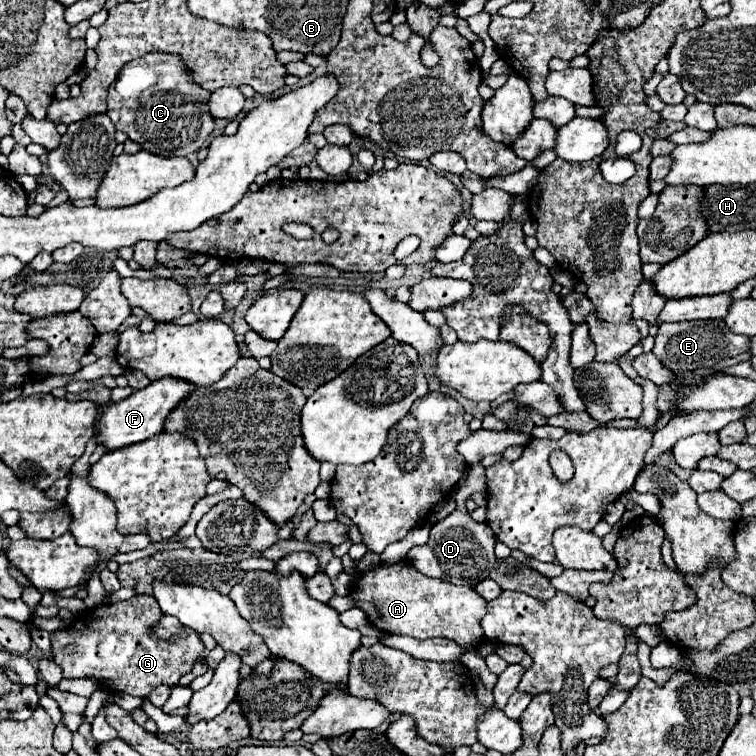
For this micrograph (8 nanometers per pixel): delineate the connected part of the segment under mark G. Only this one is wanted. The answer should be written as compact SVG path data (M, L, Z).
M135 595L129 601L89 609L81 613L71 627L51 633L53 661L63 669L65 679L93 677L99 681L113 681L115 691L135 697L147 697L159 685L173 687L191 671L205 645L201 637L187 627L187 637L173 641L155 639L151 627L161 615L153 595Z

